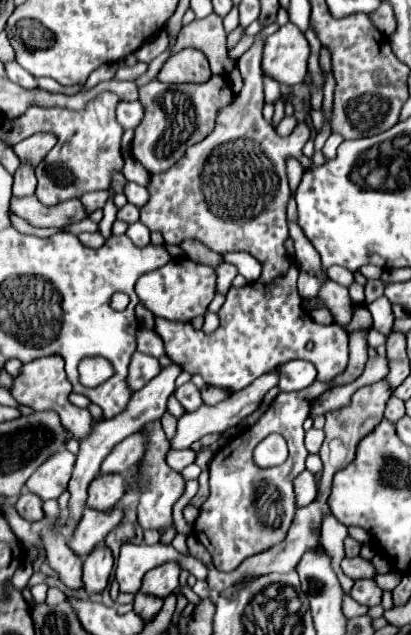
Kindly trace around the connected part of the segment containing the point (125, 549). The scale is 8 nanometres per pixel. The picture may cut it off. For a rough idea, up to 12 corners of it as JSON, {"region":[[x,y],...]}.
{"region":[[174,546],[120,548],[115,580],[138,592],[144,574],[170,560],[198,580],[206,566]]}

